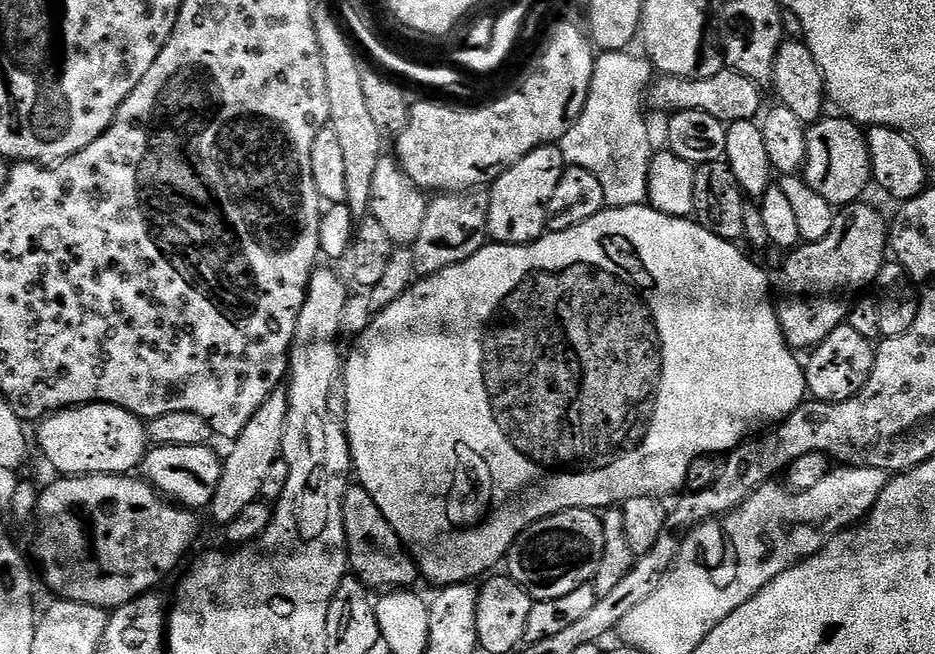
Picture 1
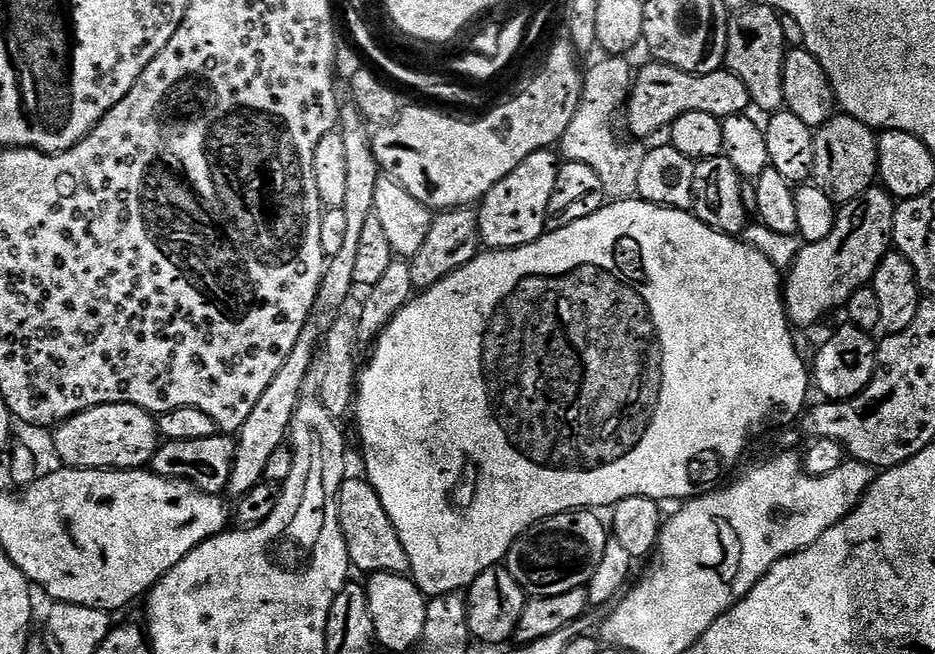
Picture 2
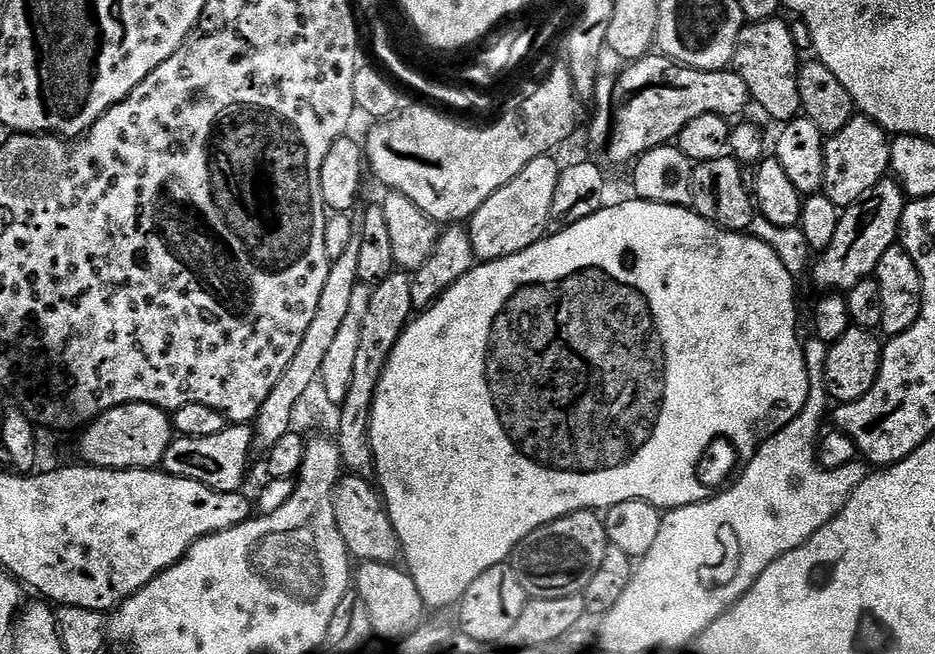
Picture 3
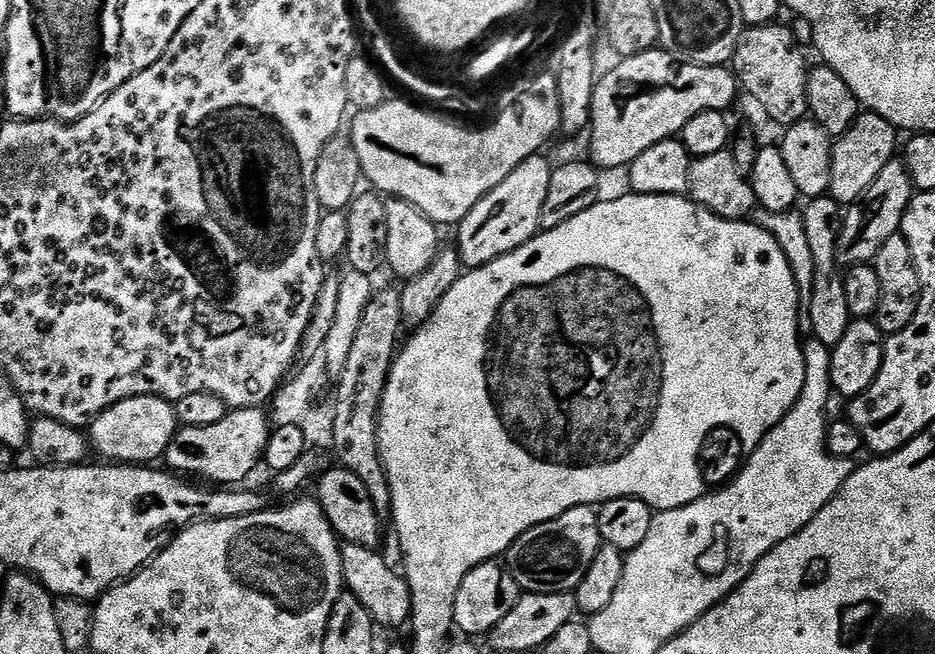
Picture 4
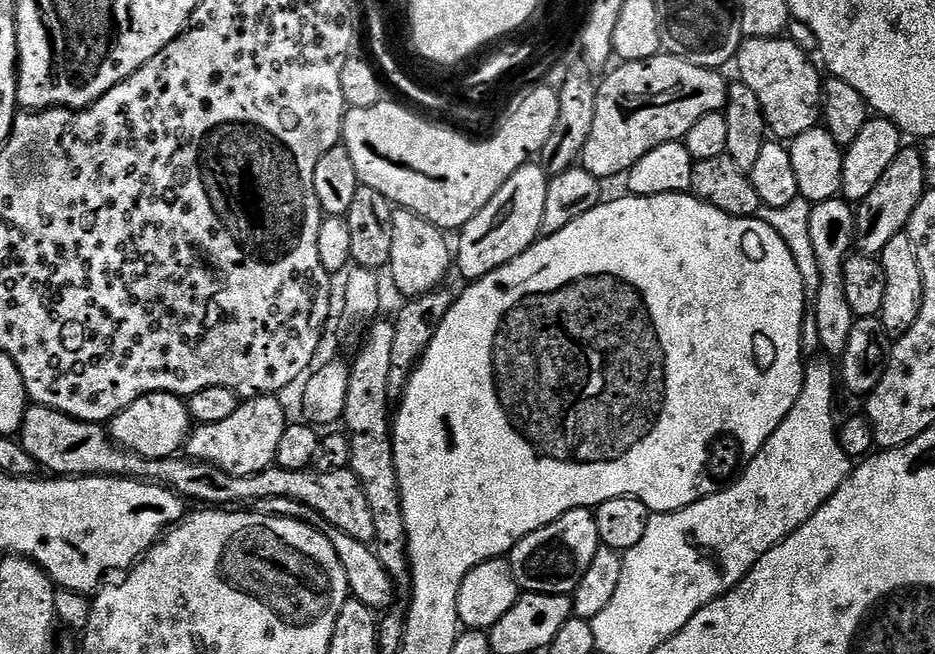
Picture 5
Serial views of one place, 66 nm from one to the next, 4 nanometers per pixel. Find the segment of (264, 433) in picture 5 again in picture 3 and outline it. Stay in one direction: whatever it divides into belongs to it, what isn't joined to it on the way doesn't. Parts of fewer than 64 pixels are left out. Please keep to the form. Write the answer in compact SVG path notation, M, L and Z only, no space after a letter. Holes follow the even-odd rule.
M247 424L225 426L218 434L209 437L177 435L164 455L163 471L169 476L194 478L214 490L241 491L248 472L248 455L254 452L254 432Z

